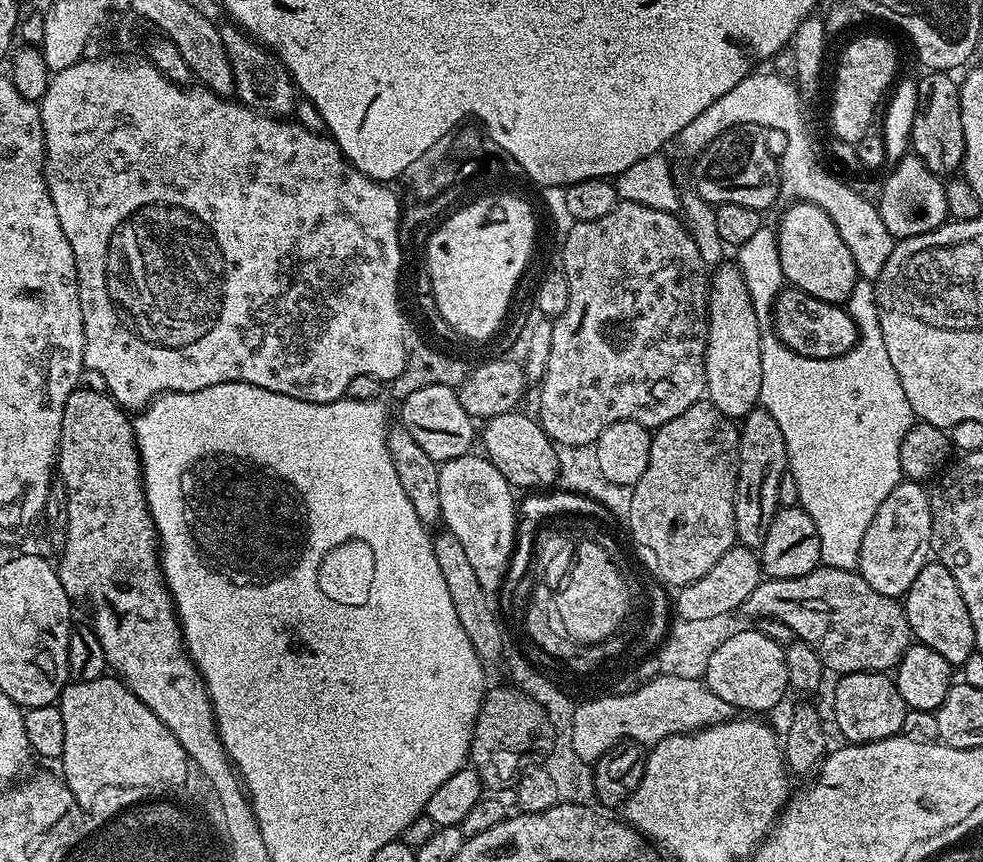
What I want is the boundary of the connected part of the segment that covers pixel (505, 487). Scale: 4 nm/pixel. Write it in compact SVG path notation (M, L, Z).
M483 454L459 456L440 464L438 498L442 498L440 514L443 527L452 532L454 538L458 538L458 542L462 542L462 550L466 550L470 567L474 569L482 590L489 594L499 593L504 575L508 573L512 550L518 539L518 500L512 495L514 495L512 485L506 482L506 478L502 478L502 474L498 474L498 466L494 466Z

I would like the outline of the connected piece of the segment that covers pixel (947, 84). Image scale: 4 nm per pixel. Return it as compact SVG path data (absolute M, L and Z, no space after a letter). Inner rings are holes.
M929 71L916 84L914 103L917 113L910 141L911 151L941 178L951 177L961 171L964 162L964 127L960 113L960 85L955 75Z

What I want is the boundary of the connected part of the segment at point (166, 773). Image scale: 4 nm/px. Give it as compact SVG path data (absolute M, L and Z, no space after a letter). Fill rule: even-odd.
M112 674L98 677L94 682L69 682L58 701L62 723L66 729L66 746L59 758L64 764L62 779L74 794L78 806L89 821L109 822L125 811L124 808L147 801L155 792L164 794L176 786L189 783L190 761L186 750L168 727L134 695L124 681Z

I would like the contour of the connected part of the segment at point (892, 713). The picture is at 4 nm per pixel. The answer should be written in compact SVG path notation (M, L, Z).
M846 672L839 677L832 692L832 712L836 715L836 728L845 741L869 744L901 735L904 719L910 711L898 694L895 679L882 672Z

